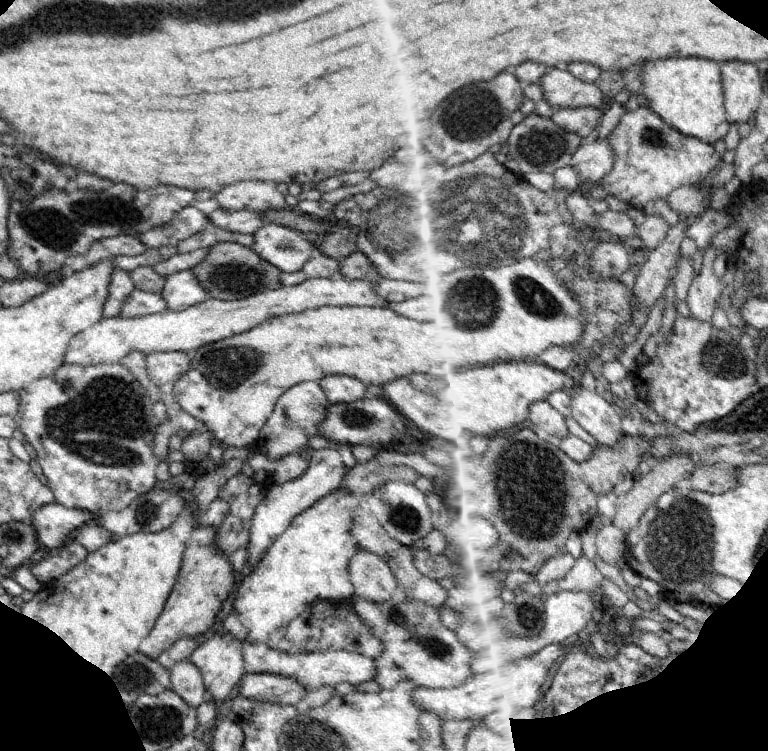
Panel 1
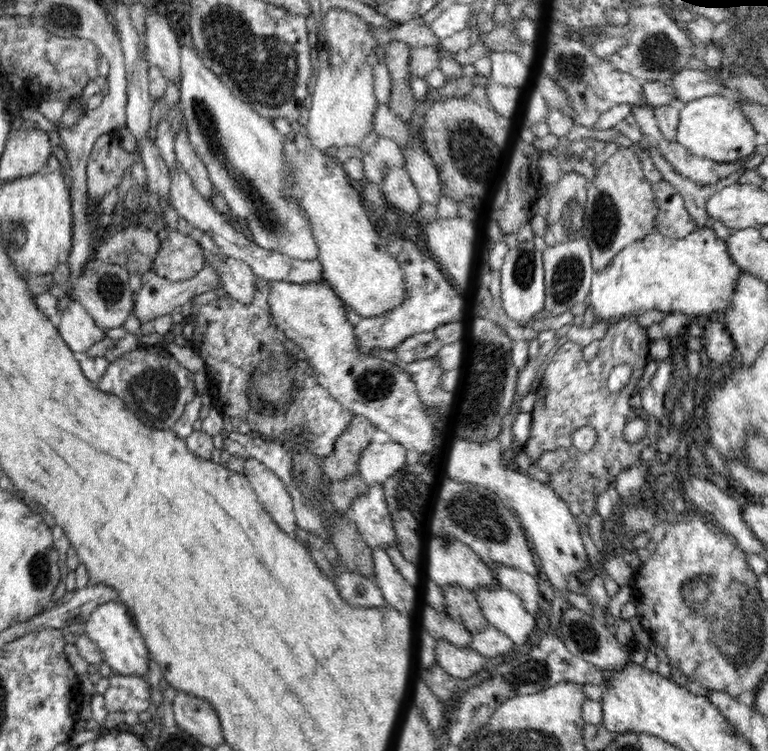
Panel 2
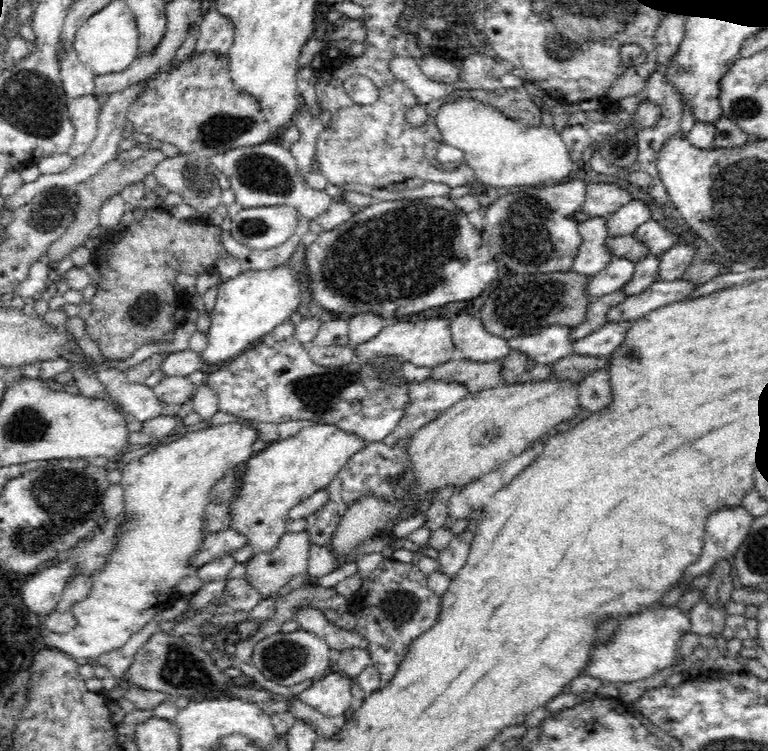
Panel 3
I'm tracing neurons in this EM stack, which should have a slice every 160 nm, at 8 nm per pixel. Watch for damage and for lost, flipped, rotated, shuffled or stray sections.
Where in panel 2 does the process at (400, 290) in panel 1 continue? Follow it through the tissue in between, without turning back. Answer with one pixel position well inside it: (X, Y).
(234, 243)

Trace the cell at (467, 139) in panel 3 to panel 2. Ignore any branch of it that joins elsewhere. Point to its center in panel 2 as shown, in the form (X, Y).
(549, 524)

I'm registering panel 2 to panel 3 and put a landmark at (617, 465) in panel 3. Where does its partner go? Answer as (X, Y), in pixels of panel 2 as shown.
(267, 616)

